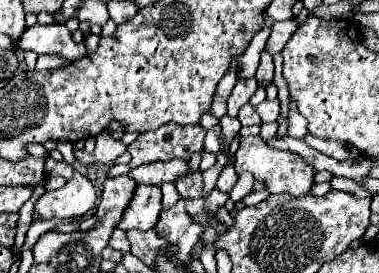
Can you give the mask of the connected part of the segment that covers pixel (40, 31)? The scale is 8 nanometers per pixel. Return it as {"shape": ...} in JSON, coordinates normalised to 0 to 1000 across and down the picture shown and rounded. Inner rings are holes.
{"shape":[[[137,84],[137,92],[84,92],[63,114],[63,128],[42,150],[42,172],[58,172],[63,187],[90,194],[142,194],[179,223],[211,216],[227,201],[222,158],[195,158],[190,121],[169,84]]]}

